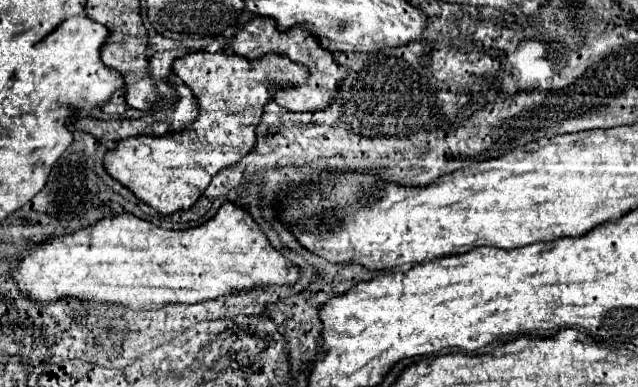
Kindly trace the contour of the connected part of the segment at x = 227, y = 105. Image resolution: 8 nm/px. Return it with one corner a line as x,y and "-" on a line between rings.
188,52
174,60
172,70
198,98
200,114
194,124
180,134
162,138
138,136
122,140
104,156
104,168
110,176
162,216
192,208
220,170
240,162
254,148
256,128
264,106
272,100
272,90
300,86
308,80
308,68
276,54
248,60
224,52

